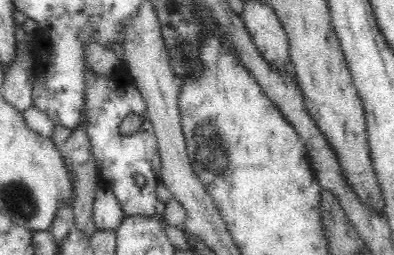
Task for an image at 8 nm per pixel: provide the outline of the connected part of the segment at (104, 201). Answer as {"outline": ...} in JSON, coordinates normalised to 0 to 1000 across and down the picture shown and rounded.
{"outline":[[[249,729],[234,847],[244,894],[292,906],[310,878],[317,839],[294,765],[279,741]]]}

